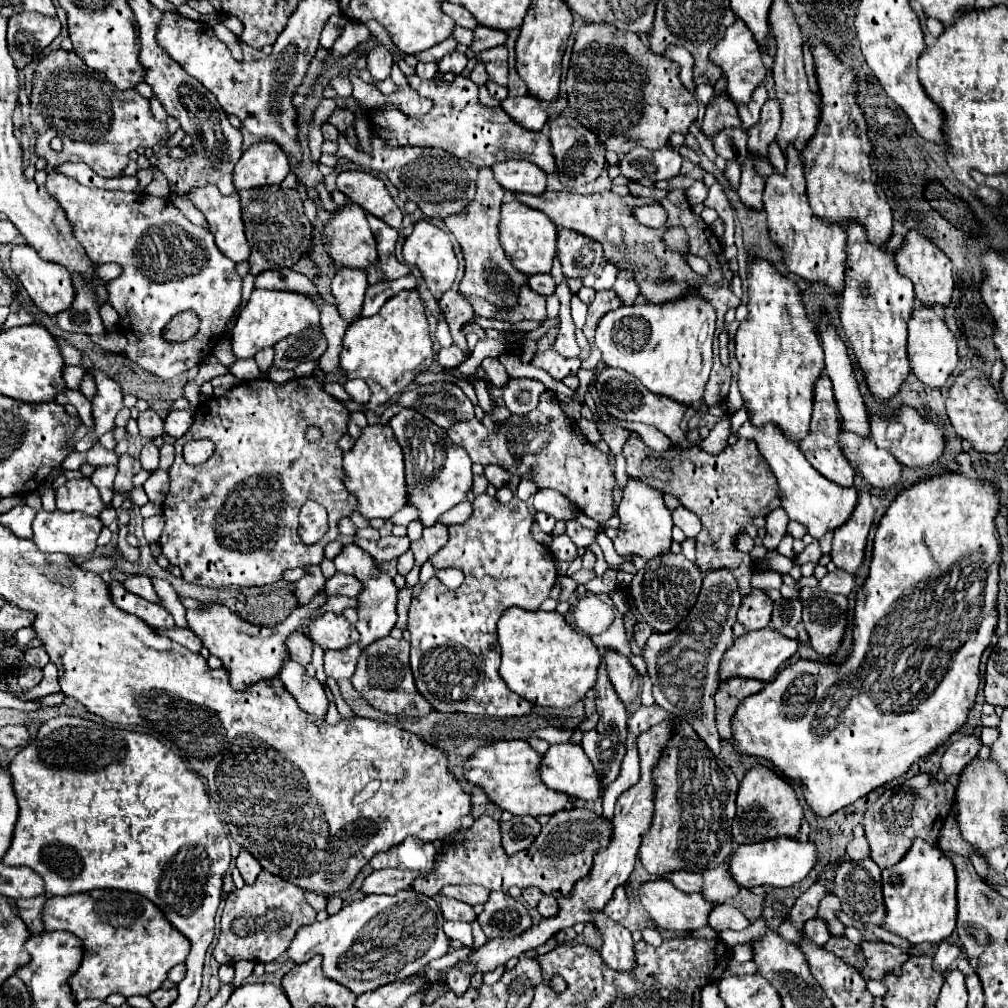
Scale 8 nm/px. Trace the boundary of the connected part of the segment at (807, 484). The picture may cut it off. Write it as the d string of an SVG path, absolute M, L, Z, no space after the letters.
M746 422L738 436L731 435L728 439L729 445L734 445L740 436L746 436L758 444L758 450L762 452L764 460L770 464L772 474L778 480L778 494L782 498L782 508L790 516L790 520L796 520L806 526L808 534L814 540L820 540L828 530L840 528L854 512L858 504L858 490L856 488L842 488L834 482L826 480L820 472L816 472L810 462L802 456L798 444L786 440L778 428L772 428L772 424L766 424L766 428L754 428L750 422Z

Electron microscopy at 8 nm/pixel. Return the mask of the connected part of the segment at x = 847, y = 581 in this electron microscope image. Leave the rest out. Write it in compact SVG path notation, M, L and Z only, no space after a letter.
M842 570L828 572L820 580L820 588L826 590L826 592L832 592L832 594L848 596L852 592L852 588L854 588L854 576L850 576L848 572L842 572Z

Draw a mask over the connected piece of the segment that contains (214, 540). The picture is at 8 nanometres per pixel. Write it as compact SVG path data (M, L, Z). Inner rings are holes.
M258 378L234 386L220 398L206 398L196 408L190 430L174 444L176 460L170 468L170 490L162 506L166 518L160 536L162 554L172 566L182 570L182 578L210 588L250 588L280 580L288 568L320 564L324 560L324 546L340 536L340 518L350 516L358 506L354 504L354 496L342 488L342 450L336 446L338 438L346 434L346 420L348 410L334 396L326 394L322 384L314 378L298 378L282 386ZM310 426L322 430L322 438L314 444L304 438L304 432ZM204 438L214 442L214 454L204 464L186 464L182 458L182 446L190 440ZM308 500L326 508L330 524L324 538L312 546L304 546L298 538L298 508Z

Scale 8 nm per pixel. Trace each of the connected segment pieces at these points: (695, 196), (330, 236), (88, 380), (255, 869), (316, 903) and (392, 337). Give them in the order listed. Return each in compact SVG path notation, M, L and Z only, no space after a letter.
M702 180L694 182L694 186L686 190L686 196L690 198L690 204L692 204L692 206L702 204L702 202L704 202L704 198L706 198L706 194L708 194L708 188L704 186L704 182L702 182Z
M340 206L334 220L324 228L322 242L330 258L344 268L366 270L378 260L376 240L366 222L366 212L356 206Z
M84 374L84 378L82 378L82 382L80 382L80 394L84 394L88 400L92 400L94 398L94 394L96 394L96 384L94 384L94 376L92 374Z
M240 850L238 858L236 858L236 868L240 870L240 874L242 874L246 884L252 884L254 876L258 876L258 872L262 870L258 860L250 852L246 852L246 850Z
M306 892L305 898L308 904L312 905L312 907L317 911L322 911L326 909L327 902L326 897L323 894L315 893L315 892Z
M416 290L400 292L386 300L378 314L370 318L358 318L350 324L342 338L342 352L338 366L346 372L346 378L362 378L372 392L372 406L386 404L392 396L404 392L418 372L424 372L434 362L432 340L424 306Z

